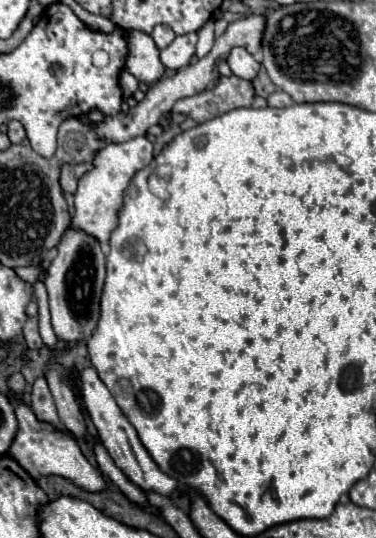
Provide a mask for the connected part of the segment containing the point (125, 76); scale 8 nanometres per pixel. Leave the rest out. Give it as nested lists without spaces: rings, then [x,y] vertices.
[[[126,69],[120,73],[120,89],[124,95],[132,95],[138,89],[138,79],[130,73],[126,73]]]

